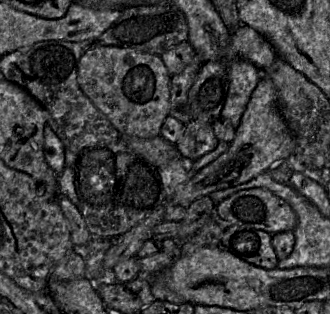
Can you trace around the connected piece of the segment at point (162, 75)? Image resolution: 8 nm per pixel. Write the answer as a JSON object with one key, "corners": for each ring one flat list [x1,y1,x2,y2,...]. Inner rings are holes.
{"corners":[[98,46,86,51,78,63,77,81,90,99,121,135,144,139,160,135,170,109,170,78,161,57,116,46]]}

